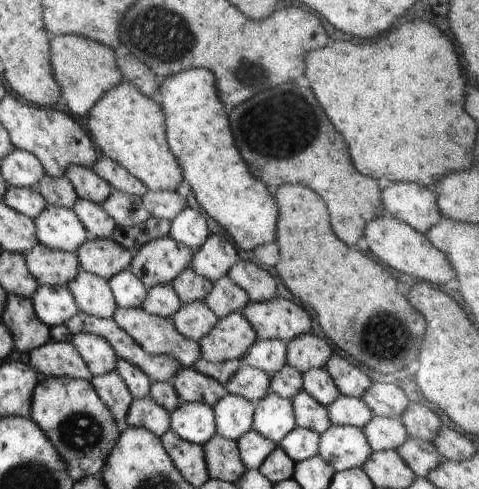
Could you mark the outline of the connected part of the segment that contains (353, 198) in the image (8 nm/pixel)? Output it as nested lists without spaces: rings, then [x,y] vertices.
[[[281,84],[227,108],[227,112],[235,146],[251,174],[262,180],[272,194],[283,183],[299,183],[315,191],[331,212],[333,232],[345,244],[359,242],[365,224],[383,214],[377,180],[353,168],[343,136],[335,132],[309,88]]]

